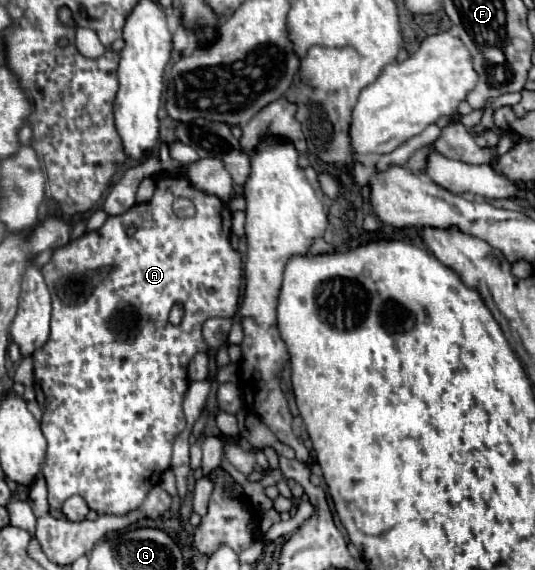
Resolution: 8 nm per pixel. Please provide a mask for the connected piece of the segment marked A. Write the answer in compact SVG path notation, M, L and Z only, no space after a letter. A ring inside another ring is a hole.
M160 171L154 177L156 183L156 193L152 197L150 203L144 205L134 205L132 209L128 209L122 215L116 217L108 217L106 223L94 231L94 233L84 233L82 237L78 237L76 241L70 241L68 245L64 245L62 249L58 249L54 253L54 257L50 259L50 263L46 263L42 267L46 285L52 293L52 315L50 323L50 334L47 343L33 354L34 361L34 377L36 377L36 389L40 395L38 397L38 405L42 409L42 433L48 441L48 449L46 449L46 461L42 467L42 473L46 477L46 485L48 485L48 503L52 509L60 509L62 503L72 497L72 495L80 495L90 509L96 509L98 513L128 513L130 509L140 507L140 503L144 501L146 493L160 483L160 477L166 469L170 469L170 457L172 457L172 443L174 437L178 433L184 431L186 427L186 419L182 413L182 399L184 393L188 389L188 377L186 377L186 367L190 357L194 357L200 349L208 351L208 345L202 337L202 325L206 319L210 317L234 317L234 313L238 311L238 297L240 297L240 277L242 277L242 263L240 263L240 255L232 249L230 245L230 225L232 225L232 213L230 209L212 195L206 195L198 189L194 189L186 177L176 175L176 173L166 173ZM178 197L188 197L194 201L196 207L196 215L190 219L180 219L174 211L172 211L172 203ZM128 225L136 225L136 233L134 237L126 235L126 227ZM180 303L184 307L184 317L180 325L170 325L168 323L168 313L172 309L172 305Z

